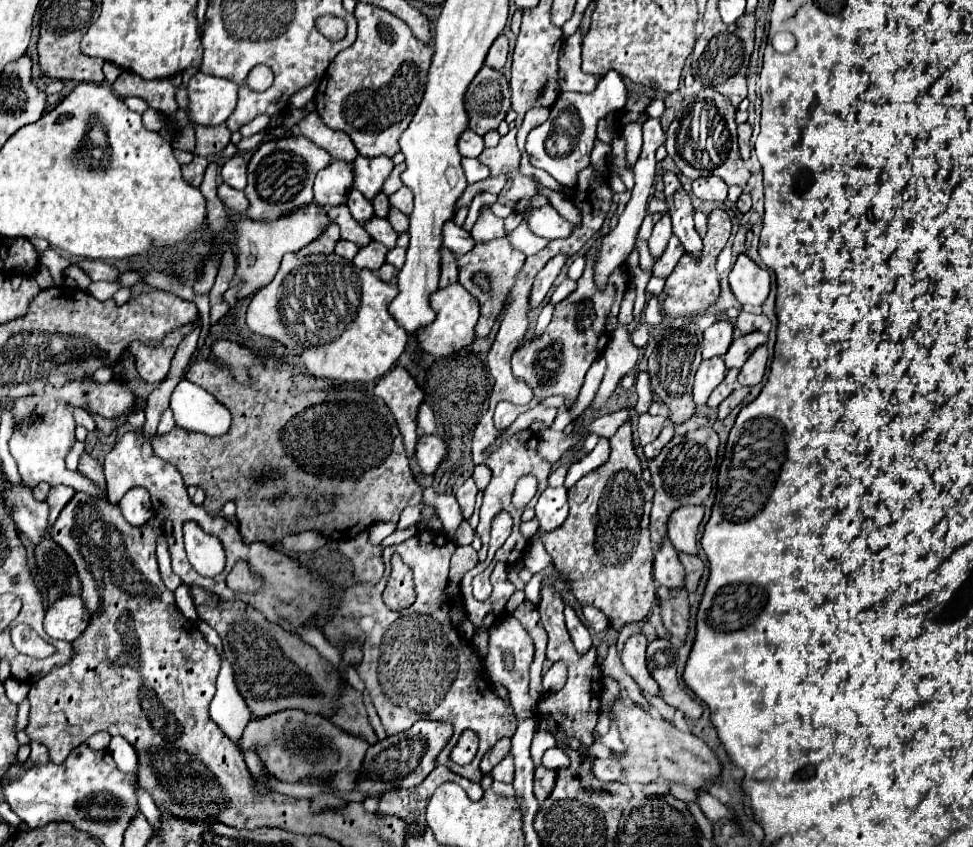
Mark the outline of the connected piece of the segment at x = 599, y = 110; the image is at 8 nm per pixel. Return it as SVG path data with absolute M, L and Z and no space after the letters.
M616 71L606 73L606 75L600 79L596 91L590 93L590 95L586 95L586 93L564 93L564 95L560 95L558 101L556 101L554 107L552 107L552 113L550 113L548 121L542 123L542 125L538 125L538 127L534 127L534 129L530 131L530 135L528 135L526 153L528 153L528 157L530 157L530 163L532 163L534 167L546 169L558 183L568 185L568 187L574 187L578 173L580 173L584 167L590 165L590 151L592 151L592 143L594 143L594 139L596 139L596 123L600 121L600 117L606 117L610 111L624 107L626 101L628 101L628 89L626 89L622 77L620 77Z

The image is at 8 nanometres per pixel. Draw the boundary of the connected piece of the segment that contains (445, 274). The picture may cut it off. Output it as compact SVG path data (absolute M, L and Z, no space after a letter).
M446 247L440 249L440 287L446 287L450 283L458 281L458 269L456 269L456 257Z

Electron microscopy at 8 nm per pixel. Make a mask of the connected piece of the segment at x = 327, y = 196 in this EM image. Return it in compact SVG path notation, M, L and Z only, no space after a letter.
M332 161L314 181L314 201L320 207L334 207L346 203L352 189L352 165L346 161Z

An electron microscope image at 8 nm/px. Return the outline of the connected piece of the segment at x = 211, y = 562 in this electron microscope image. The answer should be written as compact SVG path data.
M184 523L184 543L190 565L202 577L216 577L220 571L224 571L226 553L216 535L200 531L198 523Z

